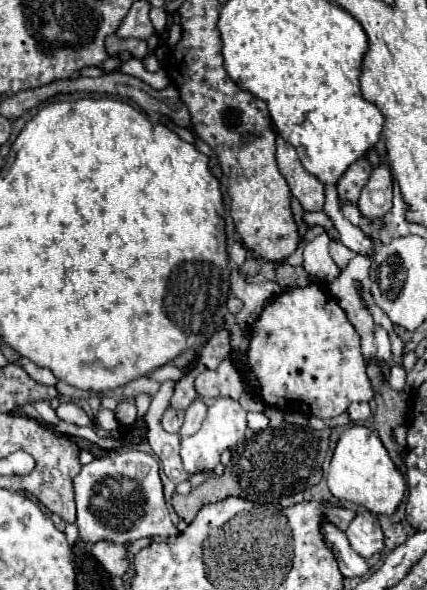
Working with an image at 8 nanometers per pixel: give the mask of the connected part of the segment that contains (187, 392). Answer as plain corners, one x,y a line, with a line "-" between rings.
196,366
188,372
186,378
182,378
180,382
176,382
176,388
174,388
174,394
172,394
172,402
170,406
176,408
176,410
186,410
188,404
196,398
196,390
194,390
194,378
198,372
202,372
204,366

